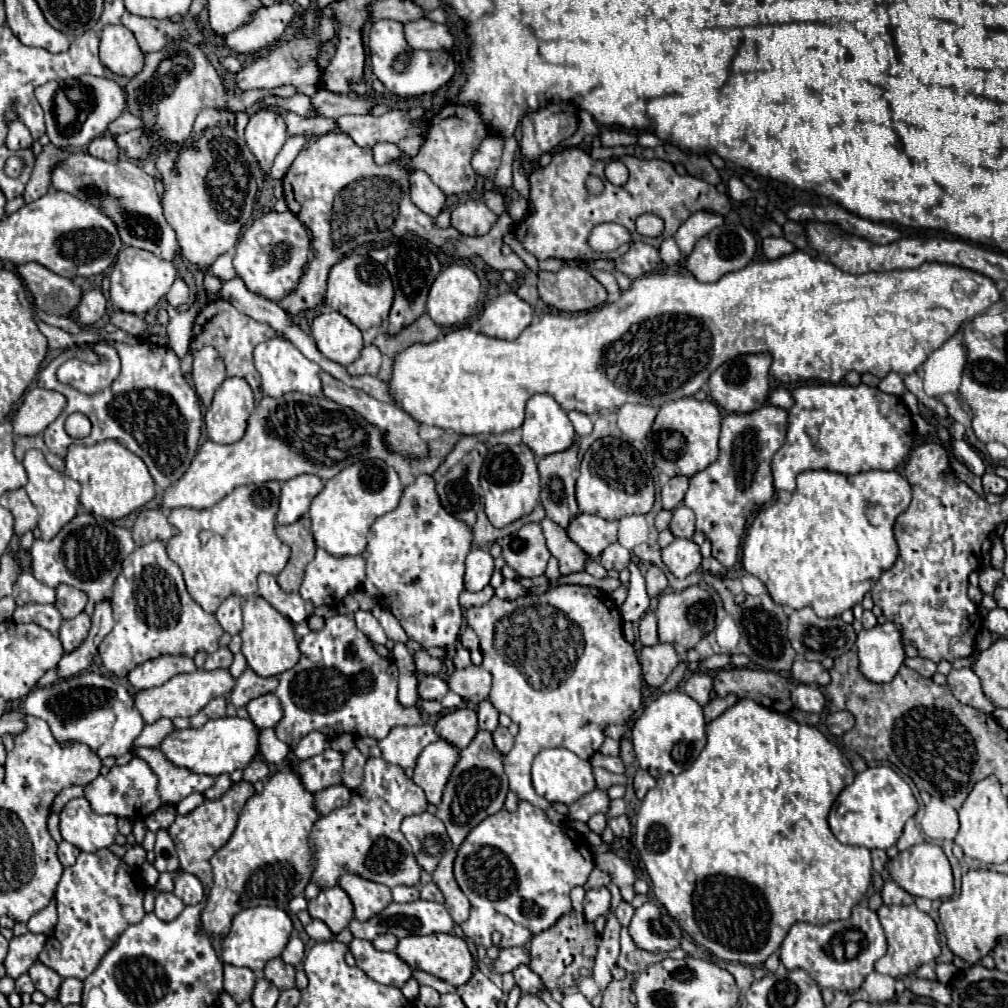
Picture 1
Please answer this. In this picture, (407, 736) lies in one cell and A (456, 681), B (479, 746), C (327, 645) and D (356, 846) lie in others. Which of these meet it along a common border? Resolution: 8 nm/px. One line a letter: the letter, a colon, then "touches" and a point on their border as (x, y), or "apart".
A: apart
B: apart
C: touches (401, 725)
D: touches (392, 763)

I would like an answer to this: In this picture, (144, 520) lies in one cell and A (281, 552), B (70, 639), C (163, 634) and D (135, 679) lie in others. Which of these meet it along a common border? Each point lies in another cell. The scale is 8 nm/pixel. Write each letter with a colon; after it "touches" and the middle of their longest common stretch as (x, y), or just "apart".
A: touches (173, 527)
B: apart
C: touches (152, 541)
D: apart

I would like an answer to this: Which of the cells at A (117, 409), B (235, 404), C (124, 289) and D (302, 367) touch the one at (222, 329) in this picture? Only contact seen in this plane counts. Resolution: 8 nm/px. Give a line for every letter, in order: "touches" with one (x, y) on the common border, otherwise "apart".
A: touches (182, 371)
B: touches (245, 381)
C: apart
D: touches (253, 360)

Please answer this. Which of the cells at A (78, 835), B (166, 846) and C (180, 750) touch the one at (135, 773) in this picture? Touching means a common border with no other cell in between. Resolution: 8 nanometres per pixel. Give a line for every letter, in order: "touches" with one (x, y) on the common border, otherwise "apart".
A: touches (97, 813)
B: apart
C: apart

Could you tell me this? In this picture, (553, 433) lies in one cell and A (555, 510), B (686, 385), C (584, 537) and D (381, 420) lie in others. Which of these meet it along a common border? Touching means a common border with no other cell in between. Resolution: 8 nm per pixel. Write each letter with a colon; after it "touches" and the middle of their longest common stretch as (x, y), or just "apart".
A: touches (558, 451)
B: touches (543, 393)
C: apart
D: apart

